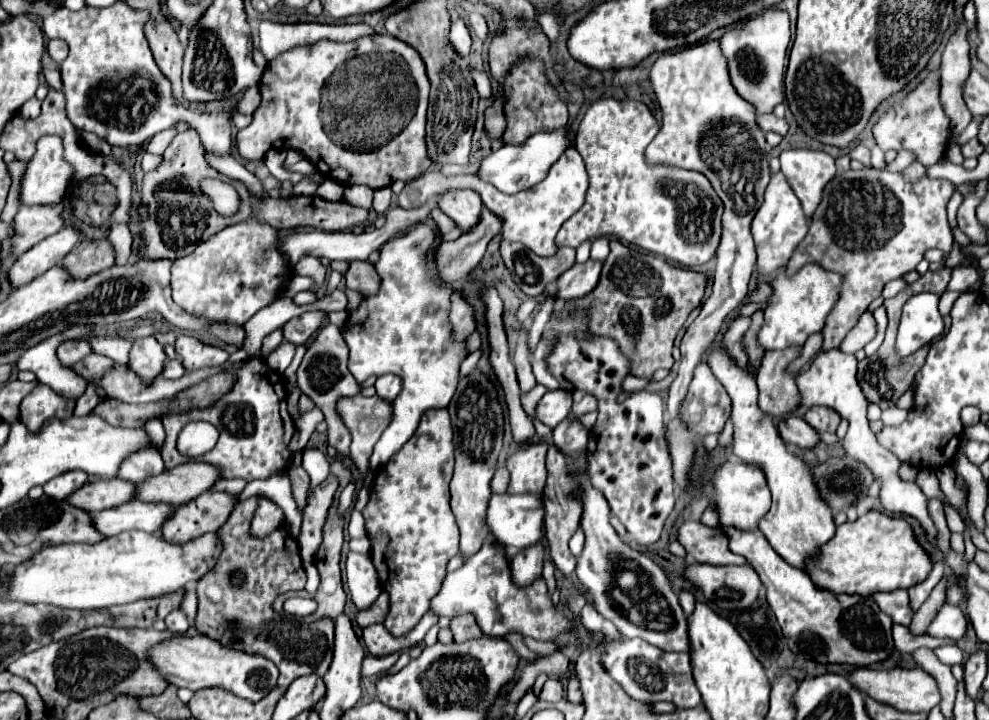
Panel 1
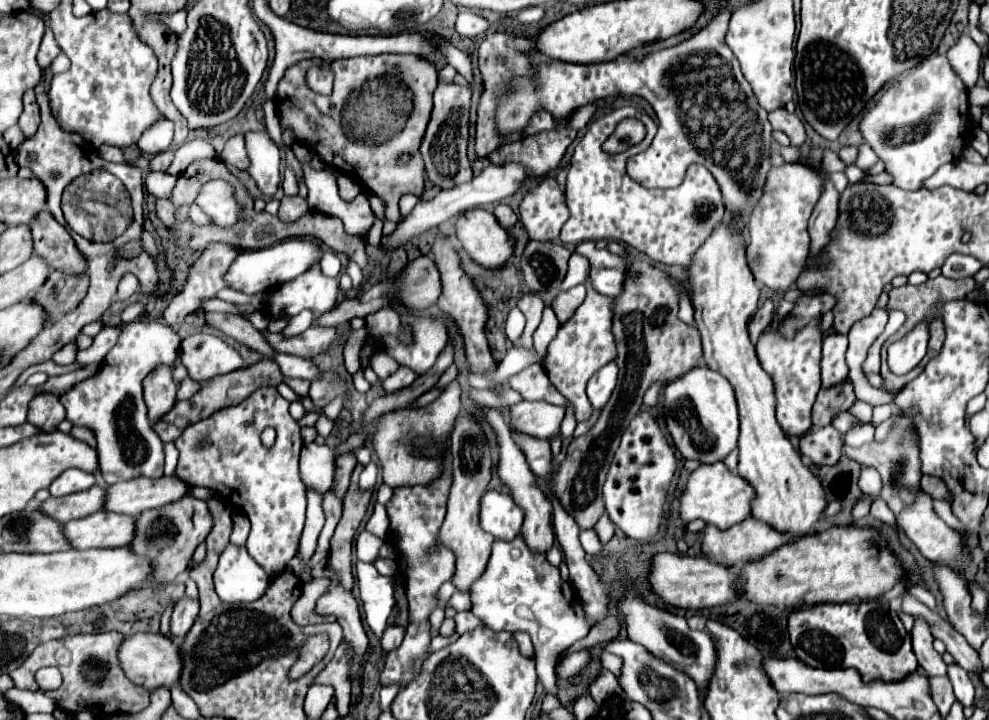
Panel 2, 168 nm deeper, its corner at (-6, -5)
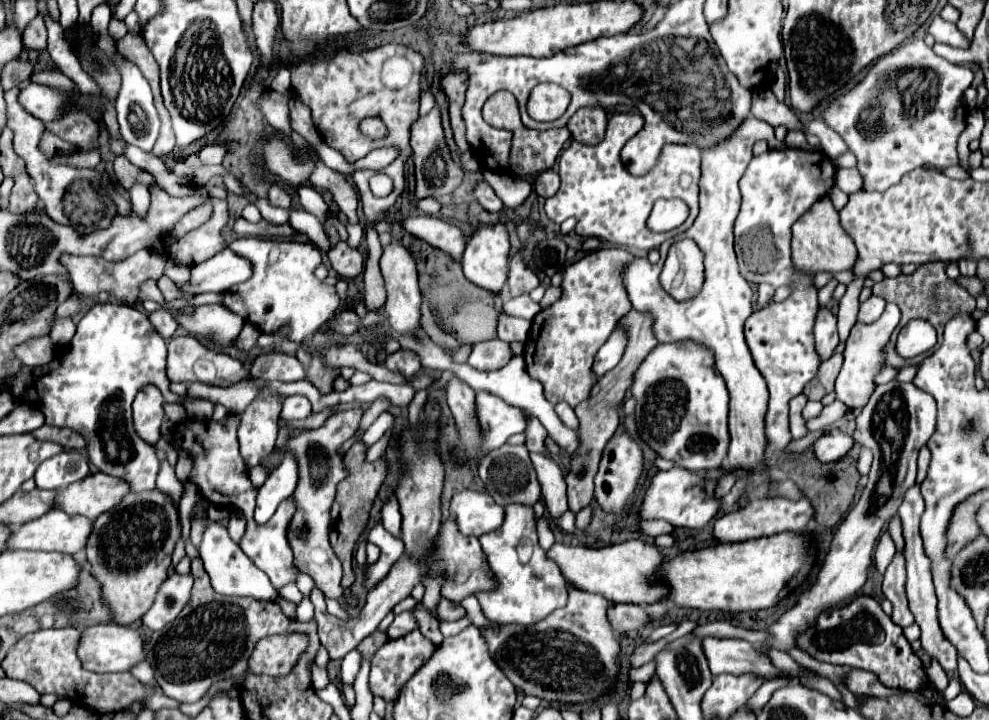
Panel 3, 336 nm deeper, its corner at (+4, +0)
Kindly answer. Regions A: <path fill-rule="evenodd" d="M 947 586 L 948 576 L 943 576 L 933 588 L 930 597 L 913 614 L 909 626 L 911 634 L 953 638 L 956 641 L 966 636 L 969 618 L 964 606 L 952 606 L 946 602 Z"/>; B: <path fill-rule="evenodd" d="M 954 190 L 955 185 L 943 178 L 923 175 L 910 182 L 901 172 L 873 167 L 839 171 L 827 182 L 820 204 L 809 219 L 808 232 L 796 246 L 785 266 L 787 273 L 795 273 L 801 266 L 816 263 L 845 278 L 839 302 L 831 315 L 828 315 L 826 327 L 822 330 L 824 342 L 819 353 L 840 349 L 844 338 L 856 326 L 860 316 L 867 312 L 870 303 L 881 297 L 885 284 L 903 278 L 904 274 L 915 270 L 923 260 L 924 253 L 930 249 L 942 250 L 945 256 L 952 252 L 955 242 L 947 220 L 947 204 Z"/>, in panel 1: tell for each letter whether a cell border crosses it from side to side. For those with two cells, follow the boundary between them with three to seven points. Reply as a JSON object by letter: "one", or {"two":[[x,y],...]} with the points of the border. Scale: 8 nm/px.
{"A":{"two":[[946,602],[927,627],[926,633]]},"B":"one"}

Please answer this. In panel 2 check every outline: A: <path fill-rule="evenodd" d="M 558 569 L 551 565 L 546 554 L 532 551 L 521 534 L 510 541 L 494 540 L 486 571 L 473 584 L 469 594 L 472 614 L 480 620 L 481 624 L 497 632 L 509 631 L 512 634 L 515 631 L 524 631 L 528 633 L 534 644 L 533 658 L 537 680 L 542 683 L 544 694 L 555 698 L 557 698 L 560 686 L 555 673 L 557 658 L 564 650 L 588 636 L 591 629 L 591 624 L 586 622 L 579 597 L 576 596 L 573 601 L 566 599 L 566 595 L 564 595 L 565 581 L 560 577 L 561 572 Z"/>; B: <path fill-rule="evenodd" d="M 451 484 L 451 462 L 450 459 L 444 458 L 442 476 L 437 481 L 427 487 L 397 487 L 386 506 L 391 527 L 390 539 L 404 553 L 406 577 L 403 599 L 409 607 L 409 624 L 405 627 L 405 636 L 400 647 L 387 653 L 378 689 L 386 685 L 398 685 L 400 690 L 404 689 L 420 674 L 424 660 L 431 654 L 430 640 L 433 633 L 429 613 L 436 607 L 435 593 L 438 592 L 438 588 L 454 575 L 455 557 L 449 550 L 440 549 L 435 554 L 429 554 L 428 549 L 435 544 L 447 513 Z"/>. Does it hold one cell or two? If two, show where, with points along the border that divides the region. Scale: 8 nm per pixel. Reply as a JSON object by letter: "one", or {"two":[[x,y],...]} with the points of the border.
{"A":"one","B":"one"}

